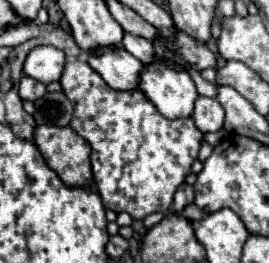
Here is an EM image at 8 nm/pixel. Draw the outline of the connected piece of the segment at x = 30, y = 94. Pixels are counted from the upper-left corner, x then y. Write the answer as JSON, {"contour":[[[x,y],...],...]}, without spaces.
{"contour":[[[23,76],[21,78],[21,86],[19,86],[19,96],[23,98],[23,100],[37,100],[37,98],[41,98],[41,96],[45,96],[47,94],[47,88],[45,88],[45,84],[41,84],[41,82],[37,82],[37,80],[33,80],[33,78],[29,78],[29,76]]]}

